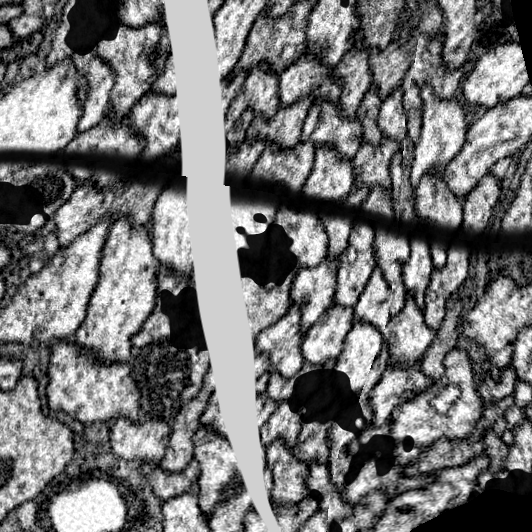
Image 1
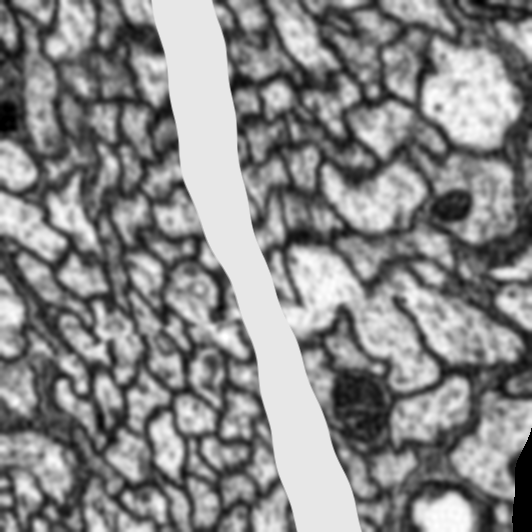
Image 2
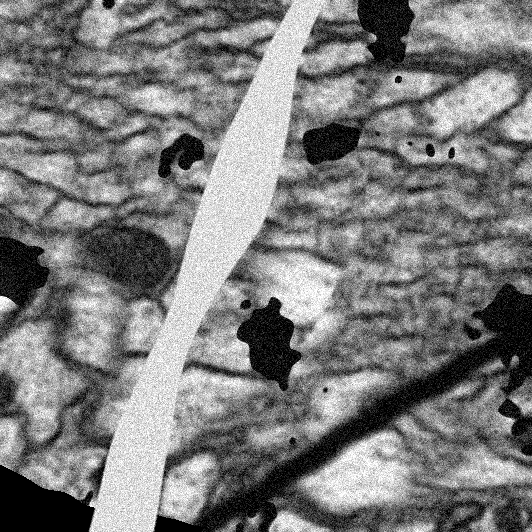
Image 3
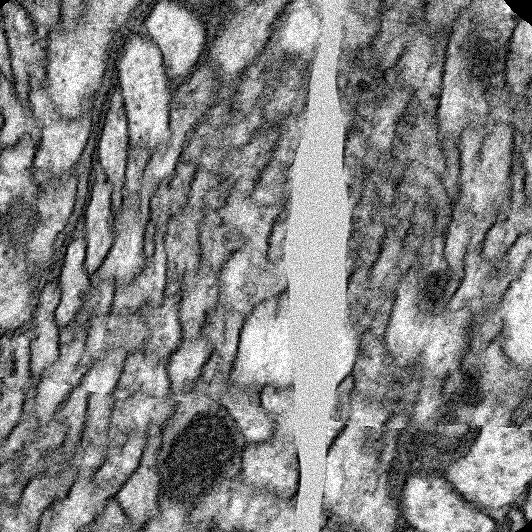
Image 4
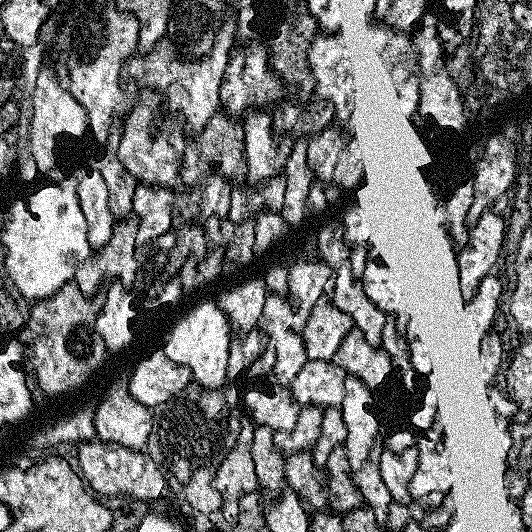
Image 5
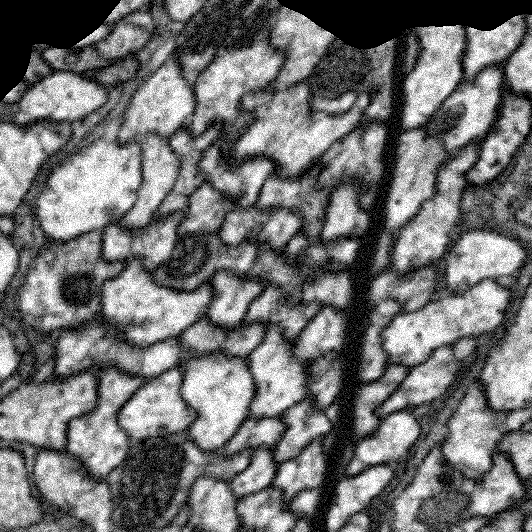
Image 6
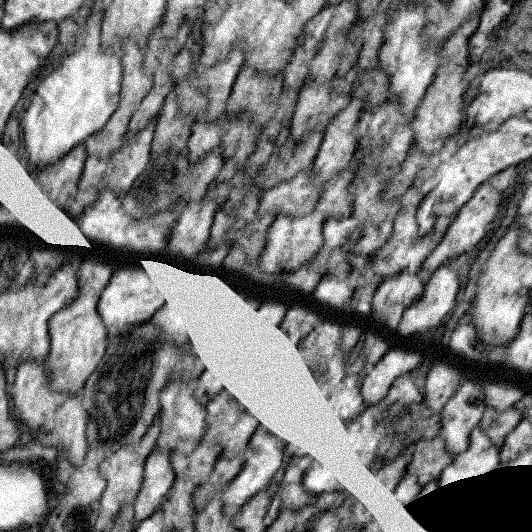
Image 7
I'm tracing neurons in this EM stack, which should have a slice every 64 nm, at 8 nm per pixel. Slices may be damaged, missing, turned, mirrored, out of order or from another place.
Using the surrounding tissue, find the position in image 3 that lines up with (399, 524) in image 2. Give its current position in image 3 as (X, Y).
(16, 233)

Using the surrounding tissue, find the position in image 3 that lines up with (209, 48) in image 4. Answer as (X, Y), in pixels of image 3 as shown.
(529, 149)

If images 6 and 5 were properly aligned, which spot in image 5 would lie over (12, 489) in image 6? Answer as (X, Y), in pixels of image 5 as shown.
(72, 504)

